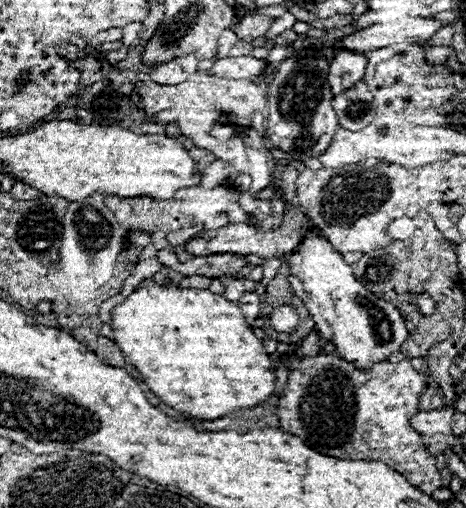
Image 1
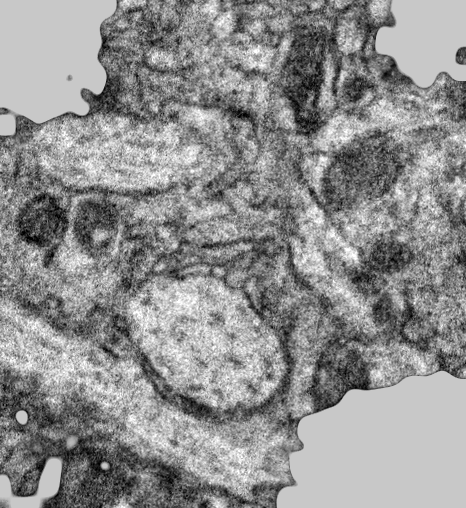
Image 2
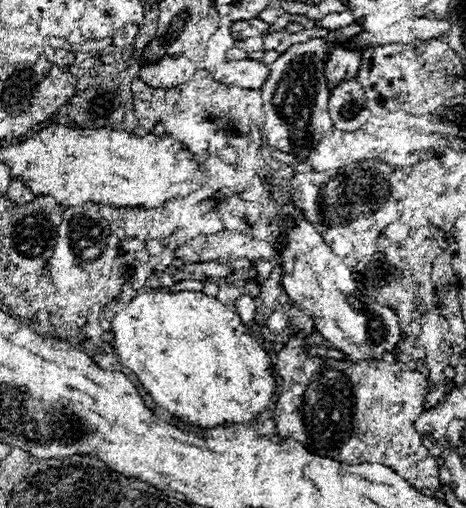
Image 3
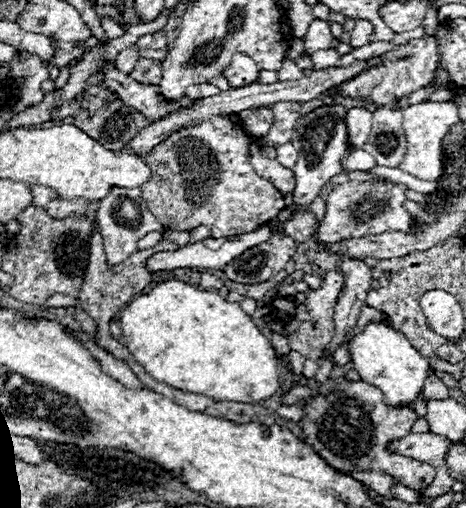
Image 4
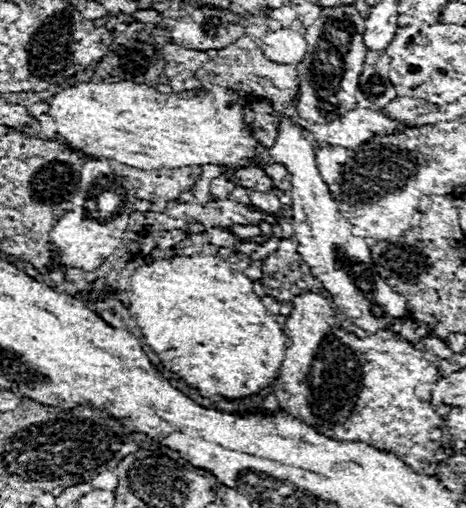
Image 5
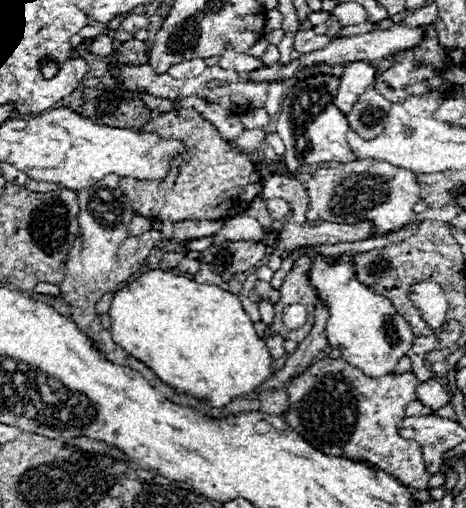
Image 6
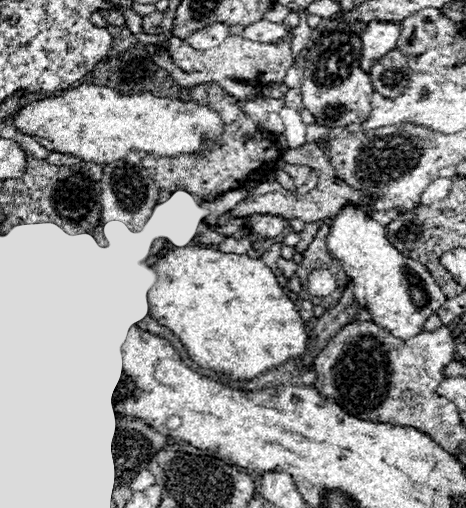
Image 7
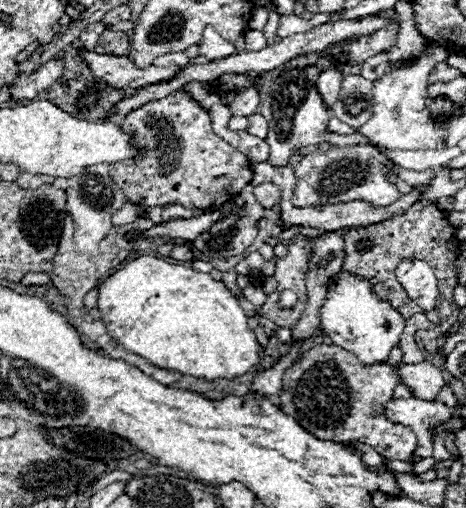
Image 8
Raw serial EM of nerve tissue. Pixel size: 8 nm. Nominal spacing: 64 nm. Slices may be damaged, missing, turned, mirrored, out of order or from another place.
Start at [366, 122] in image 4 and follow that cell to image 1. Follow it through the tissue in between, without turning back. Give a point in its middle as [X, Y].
[346, 69]

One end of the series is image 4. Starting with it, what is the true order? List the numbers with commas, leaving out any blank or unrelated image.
4, 8, 6, 7, 1, 3, 2, 5

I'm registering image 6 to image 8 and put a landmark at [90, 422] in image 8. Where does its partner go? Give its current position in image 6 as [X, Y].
[94, 432]

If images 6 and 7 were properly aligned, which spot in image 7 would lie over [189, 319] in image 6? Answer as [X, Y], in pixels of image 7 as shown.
[217, 290]

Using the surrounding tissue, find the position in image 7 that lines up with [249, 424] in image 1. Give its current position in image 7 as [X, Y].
[285, 386]

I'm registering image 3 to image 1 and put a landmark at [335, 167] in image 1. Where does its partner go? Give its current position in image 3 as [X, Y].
[329, 171]

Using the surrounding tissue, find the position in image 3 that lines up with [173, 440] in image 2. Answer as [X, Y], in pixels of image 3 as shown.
[161, 456]

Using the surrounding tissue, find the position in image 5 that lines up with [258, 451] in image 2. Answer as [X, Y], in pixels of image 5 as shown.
[245, 435]

